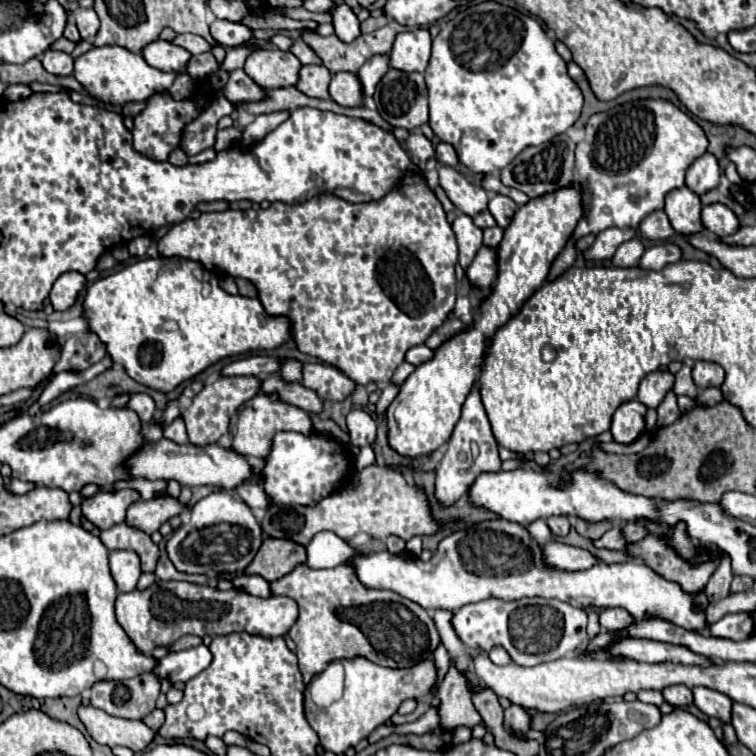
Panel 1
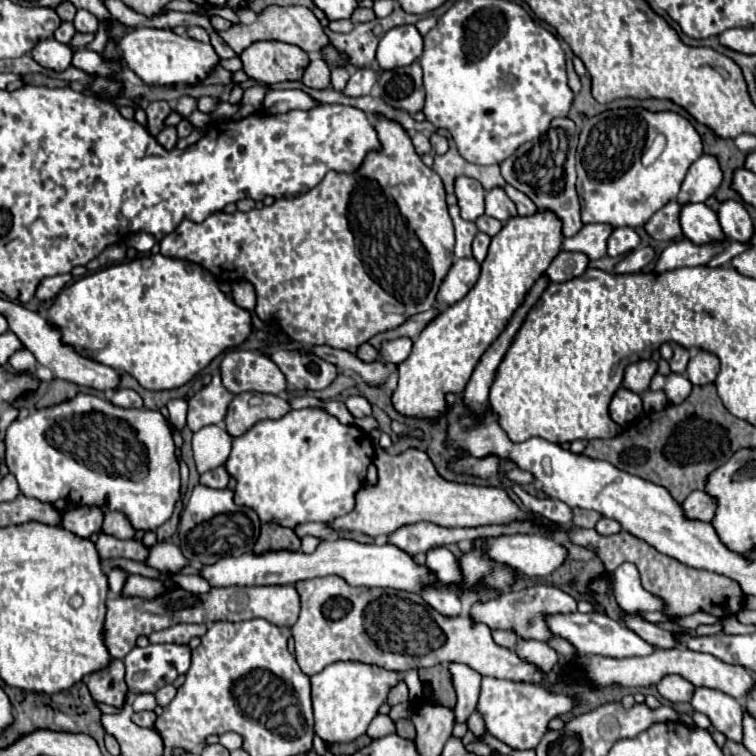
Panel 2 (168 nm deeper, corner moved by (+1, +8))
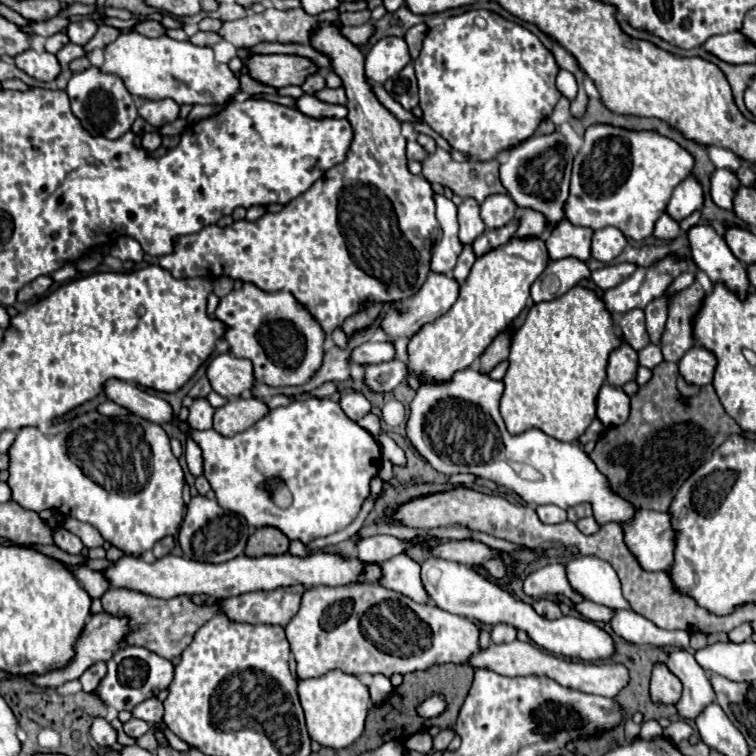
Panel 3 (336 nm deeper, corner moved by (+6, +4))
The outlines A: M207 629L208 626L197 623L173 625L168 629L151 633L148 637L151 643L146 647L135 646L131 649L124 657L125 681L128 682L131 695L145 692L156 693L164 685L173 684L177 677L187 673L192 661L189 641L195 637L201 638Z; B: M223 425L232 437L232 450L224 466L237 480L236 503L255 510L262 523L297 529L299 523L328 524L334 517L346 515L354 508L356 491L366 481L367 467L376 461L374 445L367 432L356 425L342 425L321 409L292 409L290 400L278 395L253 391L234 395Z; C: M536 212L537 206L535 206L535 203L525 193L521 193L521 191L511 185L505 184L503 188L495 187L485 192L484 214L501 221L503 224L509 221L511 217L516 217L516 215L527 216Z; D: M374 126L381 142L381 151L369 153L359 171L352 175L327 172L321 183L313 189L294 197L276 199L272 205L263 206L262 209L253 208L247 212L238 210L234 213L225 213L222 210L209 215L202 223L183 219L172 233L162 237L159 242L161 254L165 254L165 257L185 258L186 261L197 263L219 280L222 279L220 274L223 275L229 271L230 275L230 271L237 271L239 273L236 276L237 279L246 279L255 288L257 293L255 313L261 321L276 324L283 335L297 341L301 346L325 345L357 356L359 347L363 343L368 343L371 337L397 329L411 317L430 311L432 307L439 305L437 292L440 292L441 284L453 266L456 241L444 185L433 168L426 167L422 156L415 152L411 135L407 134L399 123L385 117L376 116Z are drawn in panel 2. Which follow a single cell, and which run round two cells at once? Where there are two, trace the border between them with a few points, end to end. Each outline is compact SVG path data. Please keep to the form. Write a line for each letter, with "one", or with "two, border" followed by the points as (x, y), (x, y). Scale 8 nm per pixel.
A: two, border (150, 644), (166, 642), (187, 644)
B: two, border (292, 410), (289, 410), (279, 418), (259, 420), (242, 434), (232, 438)
C: two, border (501, 188), (515, 206), (518, 214)
D: one

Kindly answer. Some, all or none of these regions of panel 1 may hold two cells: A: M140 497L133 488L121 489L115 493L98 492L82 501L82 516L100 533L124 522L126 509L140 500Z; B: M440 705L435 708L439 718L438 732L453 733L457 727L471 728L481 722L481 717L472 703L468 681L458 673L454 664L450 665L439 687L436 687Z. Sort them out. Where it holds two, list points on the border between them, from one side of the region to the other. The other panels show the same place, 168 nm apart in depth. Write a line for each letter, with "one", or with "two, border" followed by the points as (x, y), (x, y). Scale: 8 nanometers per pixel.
A: one
B: one

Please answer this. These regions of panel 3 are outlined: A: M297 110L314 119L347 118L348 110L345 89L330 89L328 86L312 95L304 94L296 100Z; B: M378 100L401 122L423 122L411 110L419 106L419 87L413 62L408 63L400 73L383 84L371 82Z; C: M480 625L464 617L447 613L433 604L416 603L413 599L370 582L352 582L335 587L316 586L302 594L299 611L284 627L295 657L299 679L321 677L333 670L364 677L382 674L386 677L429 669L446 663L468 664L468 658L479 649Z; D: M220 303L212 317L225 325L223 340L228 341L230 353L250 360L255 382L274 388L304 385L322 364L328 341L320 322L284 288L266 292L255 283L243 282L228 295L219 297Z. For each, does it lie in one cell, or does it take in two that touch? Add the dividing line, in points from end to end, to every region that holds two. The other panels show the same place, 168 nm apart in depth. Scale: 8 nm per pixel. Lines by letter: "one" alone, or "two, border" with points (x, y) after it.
A: two, border (314, 94), (317, 99), (324, 102), (342, 104), (344, 106)
B: two, border (383, 84), (383, 88), (410, 111)
C: one
D: one

